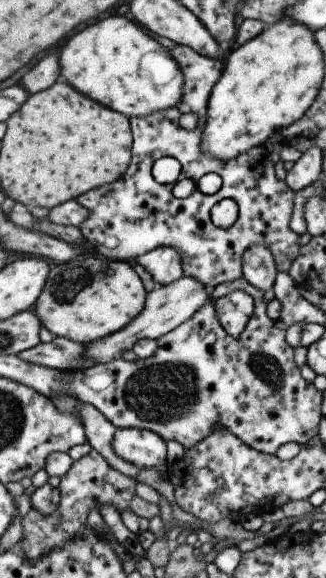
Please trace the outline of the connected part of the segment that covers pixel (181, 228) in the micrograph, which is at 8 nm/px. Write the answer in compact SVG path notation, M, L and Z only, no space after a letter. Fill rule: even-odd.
M175 44L172 49L166 49L168 55L179 65L183 78L182 95L178 100L177 107L152 112L142 117L129 117L132 143L131 156L125 172L115 182L108 185L94 188L86 193L80 194L75 200L88 211L88 217L77 228L80 230L83 239L94 247L94 254L109 260L120 260L133 263L136 256L152 251L156 248L174 248L180 258L182 276L198 280L205 289L208 299L214 299L214 289L222 282L235 280L241 275L241 263L243 253L253 245L263 245L272 254L275 268L278 272L285 274L291 266L291 262L296 257L300 235L288 228L290 214L292 213L292 197L294 191L287 187L284 181L275 176L273 162L268 158L270 154L264 145L251 147L243 151L238 157L229 160L221 160L203 153L199 148L204 123L190 131L180 128L178 117L184 113L196 113L200 120L207 115L207 101L214 87L215 81L220 77L224 61L220 59L210 59L198 55L189 47ZM170 156L179 161L181 165L177 181L180 179L190 179L194 185L205 173L214 172L221 179L219 189L209 195L202 194L198 188L185 198L172 196L172 187L175 183L159 184L152 179L151 165L160 157ZM220 199L232 199L237 205L237 217L234 223L228 228L216 227L210 222L210 209L216 205Z

